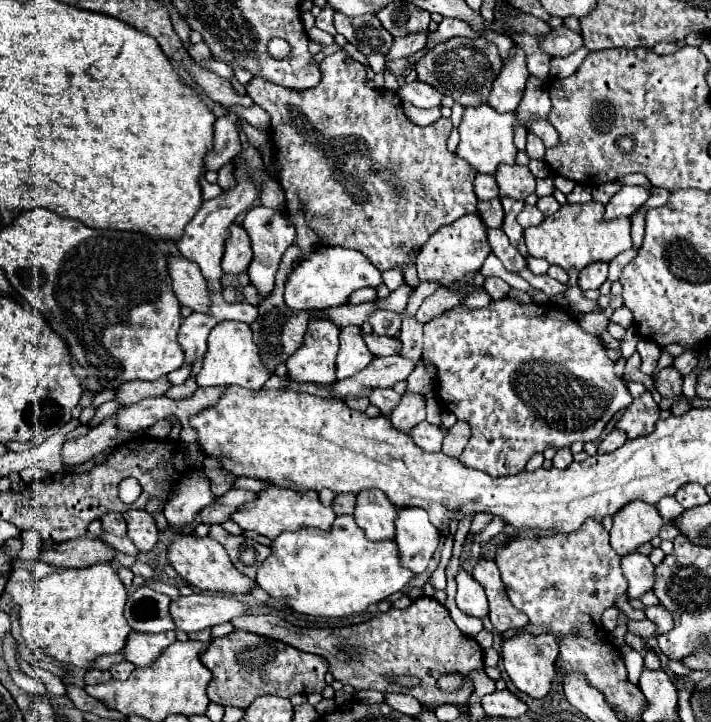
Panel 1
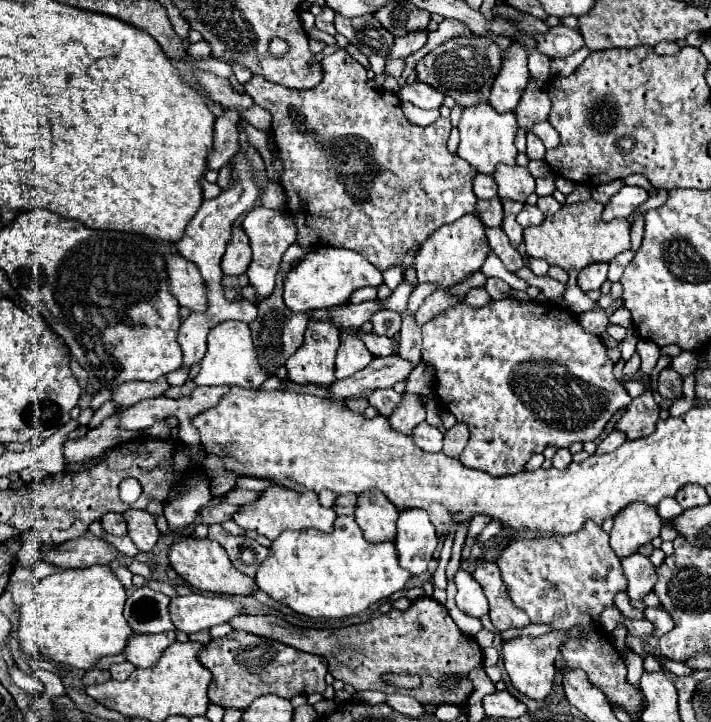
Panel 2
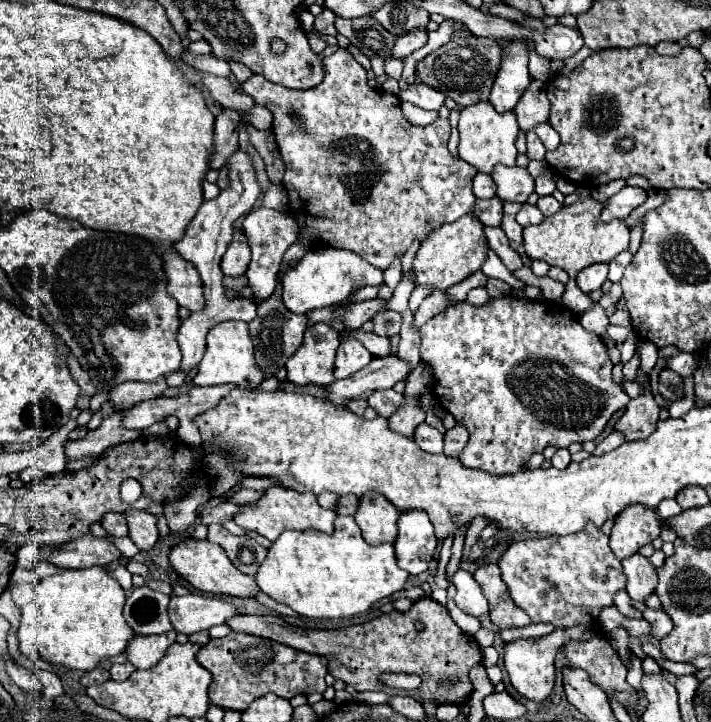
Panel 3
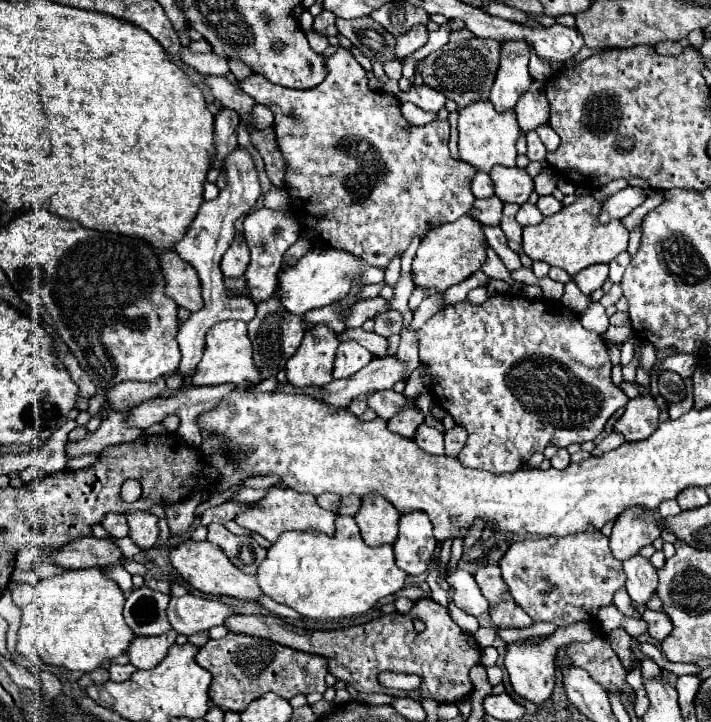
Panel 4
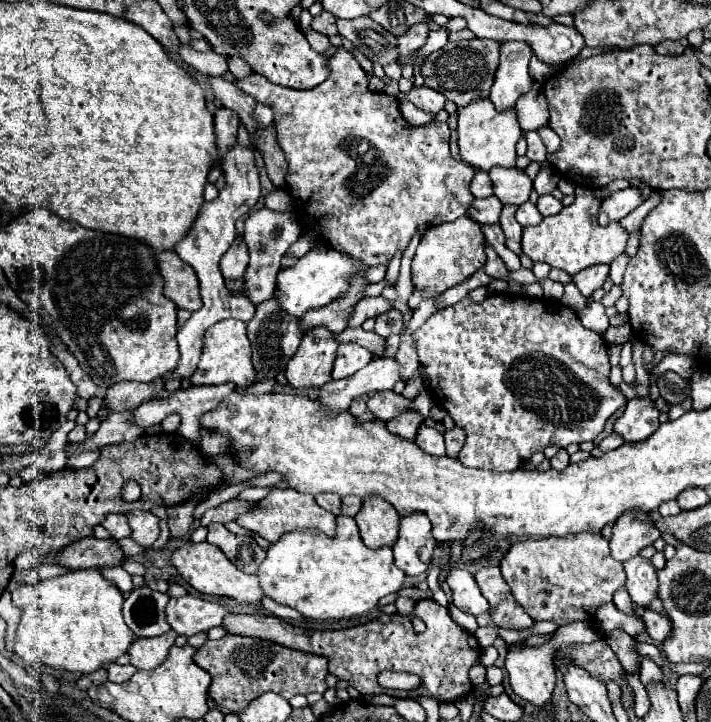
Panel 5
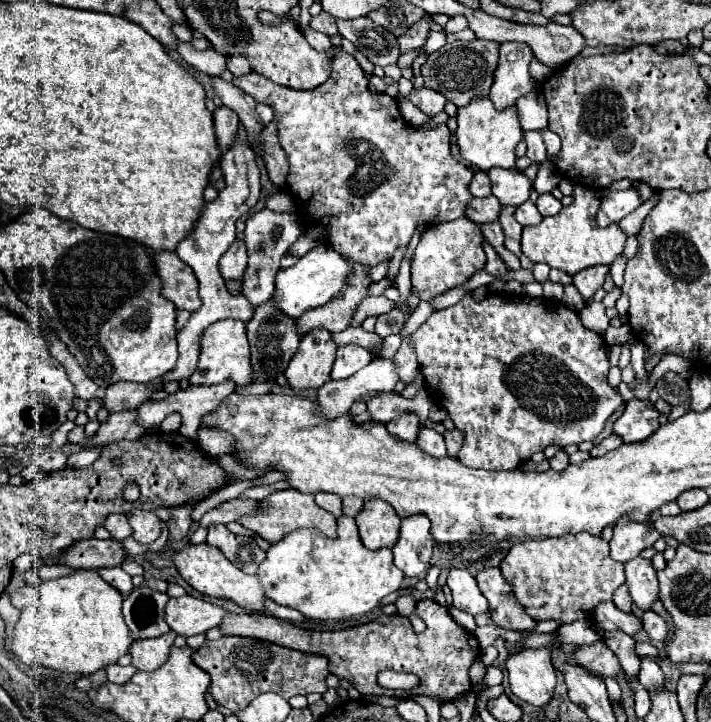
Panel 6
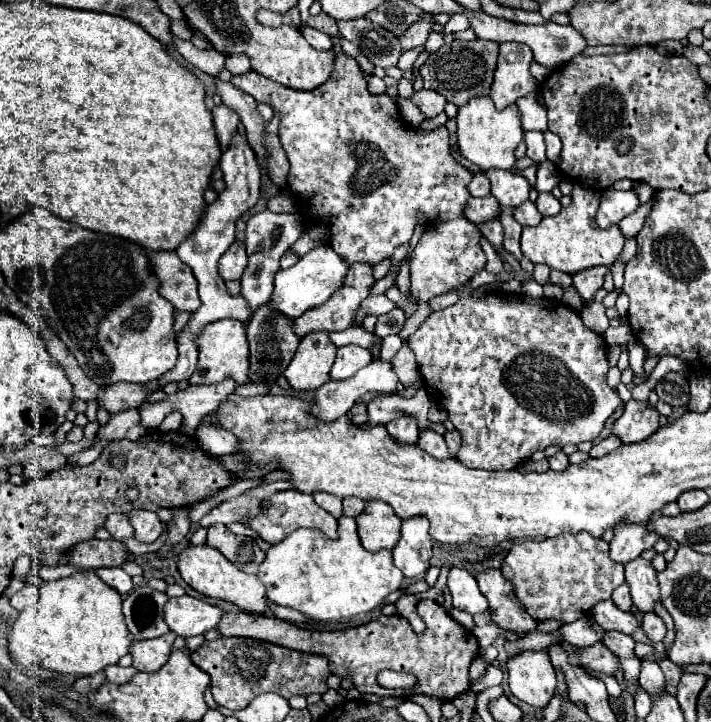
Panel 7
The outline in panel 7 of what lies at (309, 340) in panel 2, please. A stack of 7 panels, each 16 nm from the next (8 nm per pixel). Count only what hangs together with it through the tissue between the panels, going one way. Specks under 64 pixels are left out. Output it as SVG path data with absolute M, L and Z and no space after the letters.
M312 332L300 340L284 376L294 390L316 390L330 380L328 372L334 358L336 346L330 342L328 332Z

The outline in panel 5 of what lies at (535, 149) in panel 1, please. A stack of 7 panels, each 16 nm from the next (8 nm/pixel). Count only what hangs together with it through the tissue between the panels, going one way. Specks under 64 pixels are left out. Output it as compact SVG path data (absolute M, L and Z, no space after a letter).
M526 132L524 138L526 138L526 142L528 142L528 152L526 152L526 156L528 156L530 160L534 160L534 162L544 162L546 156L548 156L548 152L546 152L546 148L544 148L544 142L540 140L540 134L538 134L538 132Z

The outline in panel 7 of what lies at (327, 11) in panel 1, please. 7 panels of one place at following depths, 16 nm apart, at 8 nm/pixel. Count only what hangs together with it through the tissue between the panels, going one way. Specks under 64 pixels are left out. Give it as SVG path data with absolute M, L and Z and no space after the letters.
M324 14L310 16L308 26L312 26L312 28L316 28L316 30L326 32L330 38L336 38L336 36L338 36L338 26L336 26L336 20L330 20L330 16L324 16Z

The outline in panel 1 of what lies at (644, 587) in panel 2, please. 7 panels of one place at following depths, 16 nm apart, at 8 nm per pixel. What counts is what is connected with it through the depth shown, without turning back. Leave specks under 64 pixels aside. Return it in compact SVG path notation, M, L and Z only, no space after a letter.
M640 552L624 556L622 570L628 580L628 596L630 598L638 600L642 594L652 590L652 586L656 582L656 574L654 574L654 564L650 562L648 556L644 556Z

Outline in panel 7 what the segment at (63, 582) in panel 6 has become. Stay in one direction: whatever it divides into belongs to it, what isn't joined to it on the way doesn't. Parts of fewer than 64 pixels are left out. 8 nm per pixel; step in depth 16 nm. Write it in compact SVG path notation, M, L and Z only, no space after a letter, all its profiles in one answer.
M92 570L56 582L44 582L40 600L20 612L8 636L10 658L24 668L44 668L58 674L92 676L128 654L132 636L124 624L120 594Z

